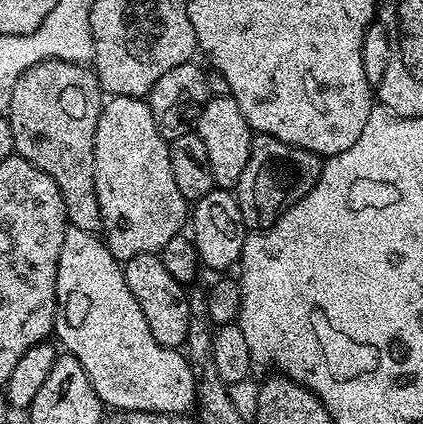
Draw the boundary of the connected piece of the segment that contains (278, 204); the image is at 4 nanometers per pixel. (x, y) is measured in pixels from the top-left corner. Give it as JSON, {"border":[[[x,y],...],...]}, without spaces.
{"border":[[[254,133],[247,168],[243,168],[243,176],[239,176],[235,187],[239,212],[246,227],[256,232],[274,226],[279,216],[287,212],[287,208],[299,204],[299,200],[303,200],[303,196],[315,188],[322,165],[323,158],[320,154],[307,148],[283,144],[283,140],[275,136]]]}

